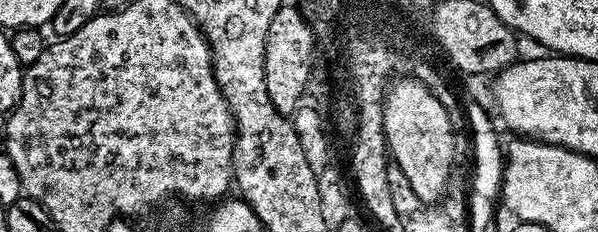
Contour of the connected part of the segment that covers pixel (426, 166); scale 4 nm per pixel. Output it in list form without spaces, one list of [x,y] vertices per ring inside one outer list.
[[[415,79],[400,81],[388,89],[383,100],[384,103],[384,133],[387,141],[387,151],[391,160],[398,168],[402,169],[407,179],[410,179],[410,186],[414,189],[418,199],[434,203],[444,193],[448,185],[448,176],[454,171],[454,130],[447,118],[446,110],[442,103],[431,93],[427,86]]]

